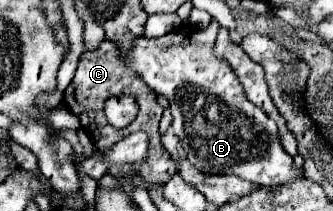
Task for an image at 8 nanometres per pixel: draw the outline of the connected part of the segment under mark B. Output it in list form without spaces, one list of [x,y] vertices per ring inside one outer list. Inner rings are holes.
[[[212,19],[206,30],[198,30],[194,26],[178,28],[162,38],[142,38],[138,36],[132,40],[132,48],[124,52],[118,48],[118,56],[124,62],[126,68],[134,70],[152,92],[158,96],[164,96],[170,102],[172,110],[172,128],[176,136],[182,140],[184,152],[188,160],[200,168],[206,174],[234,174],[242,180],[254,182],[258,186],[278,186],[284,182],[290,182],[294,178],[302,176],[302,170],[294,168],[292,156],[288,156],[278,140],[278,128],[276,122],[270,120],[262,108],[254,106],[246,100],[246,94],[242,90],[242,84],[234,76],[228,62],[214,56],[212,46],[216,42],[220,24]]]

